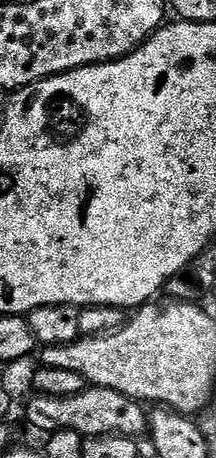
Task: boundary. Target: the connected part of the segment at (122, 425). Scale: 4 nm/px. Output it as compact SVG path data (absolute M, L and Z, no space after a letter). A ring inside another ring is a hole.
M87 385L86 389L72 396L48 396L47 394L35 393L33 397L34 399L26 406L26 418L36 429L43 430L43 435L46 436L55 434L58 430L71 430L81 434L83 439L99 438L105 434L120 434L124 438L137 439L138 434L145 435L148 430L148 414L143 403L124 396L112 388Z

